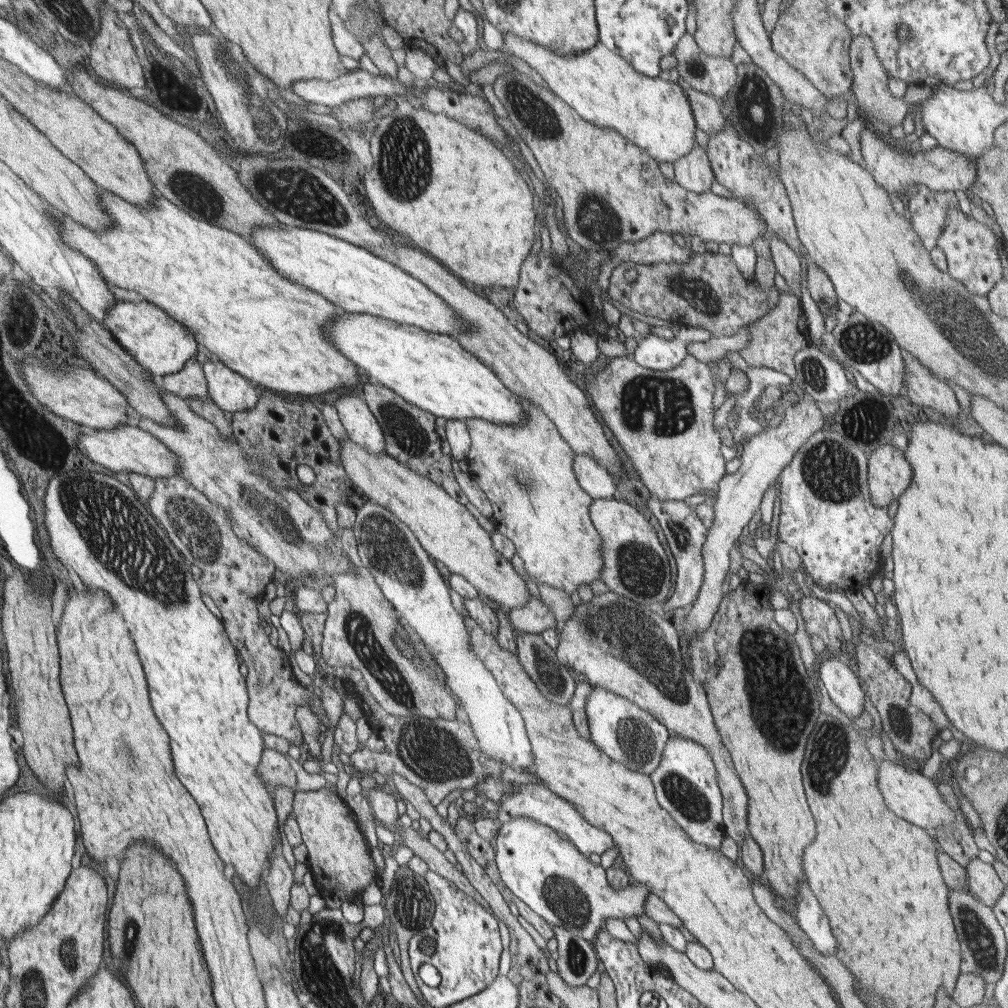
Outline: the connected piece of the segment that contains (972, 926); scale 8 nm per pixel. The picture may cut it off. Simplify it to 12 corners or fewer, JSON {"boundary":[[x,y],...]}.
{"boundary":[[949,888],[962,973],[993,1002],[1007,940],[993,907]]}

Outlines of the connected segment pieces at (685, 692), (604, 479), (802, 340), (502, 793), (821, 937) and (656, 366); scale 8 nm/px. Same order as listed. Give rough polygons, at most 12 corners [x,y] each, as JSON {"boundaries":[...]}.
{"boundaries":[[[610,591],[557,629],[562,665],[704,746],[725,837],[748,795],[664,616]],[[576,453],[578,484],[593,499],[612,499],[613,476],[588,455]],[[799,297],[776,306],[749,323],[739,353],[749,366],[794,380],[794,357],[810,344]],[[489,774],[475,792],[497,802],[498,820],[527,816],[568,838],[584,856],[614,846],[544,785]],[[810,886],[797,888],[798,924],[822,954],[832,954],[836,938],[830,932]],[[681,325],[673,339],[660,332],[639,338],[632,359],[670,370],[687,358],[689,342],[706,342],[704,328]]]}

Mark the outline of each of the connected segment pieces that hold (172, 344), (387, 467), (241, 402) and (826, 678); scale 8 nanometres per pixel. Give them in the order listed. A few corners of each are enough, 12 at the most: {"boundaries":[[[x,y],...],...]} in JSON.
{"boundaries":[[[146,300],[117,301],[103,320],[158,379],[196,356],[198,343]],[[339,441],[349,480],[505,610],[532,595],[471,506]],[[221,361],[203,371],[209,398],[226,412],[246,411],[259,396]],[[836,657],[818,672],[830,700],[856,721],[865,694],[856,674]]]}

